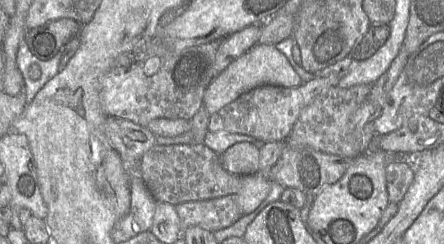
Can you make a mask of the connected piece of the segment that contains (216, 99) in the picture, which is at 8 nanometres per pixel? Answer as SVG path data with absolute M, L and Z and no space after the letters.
M258 43L231 62L211 81L203 96L203 107L212 115L255 87L270 85L293 88L301 84L303 82L300 76L282 52L274 45Z

